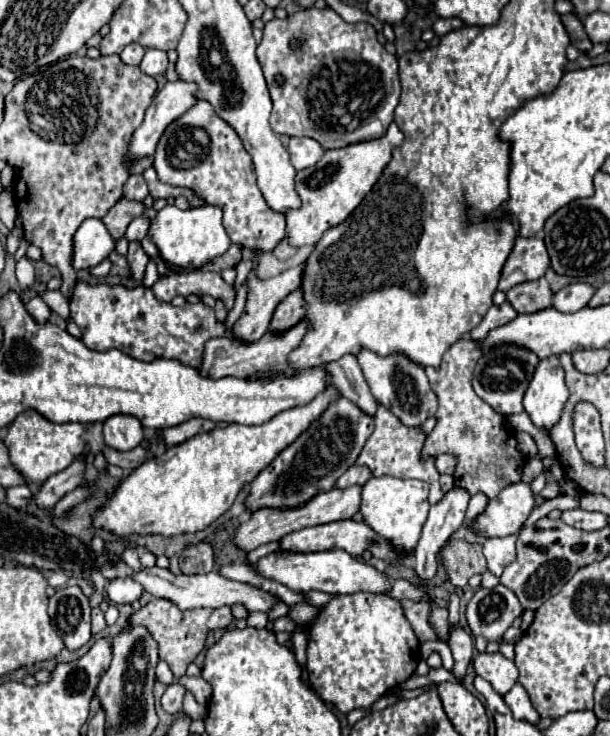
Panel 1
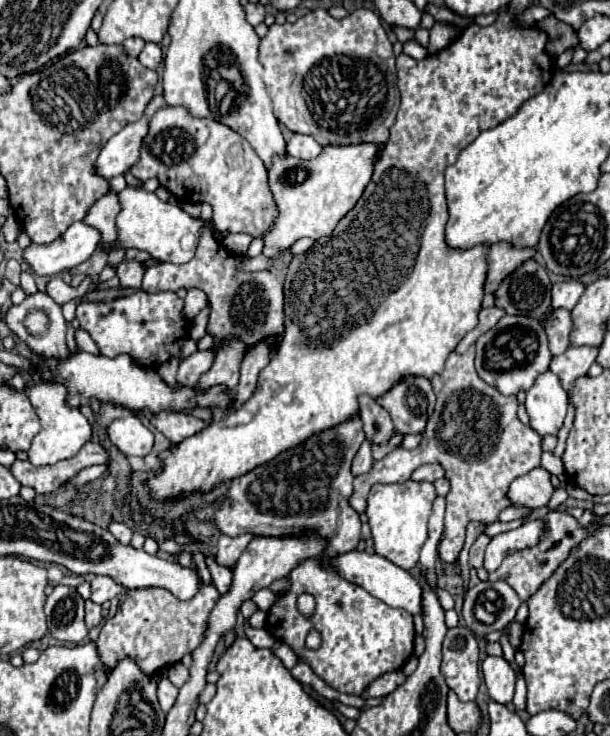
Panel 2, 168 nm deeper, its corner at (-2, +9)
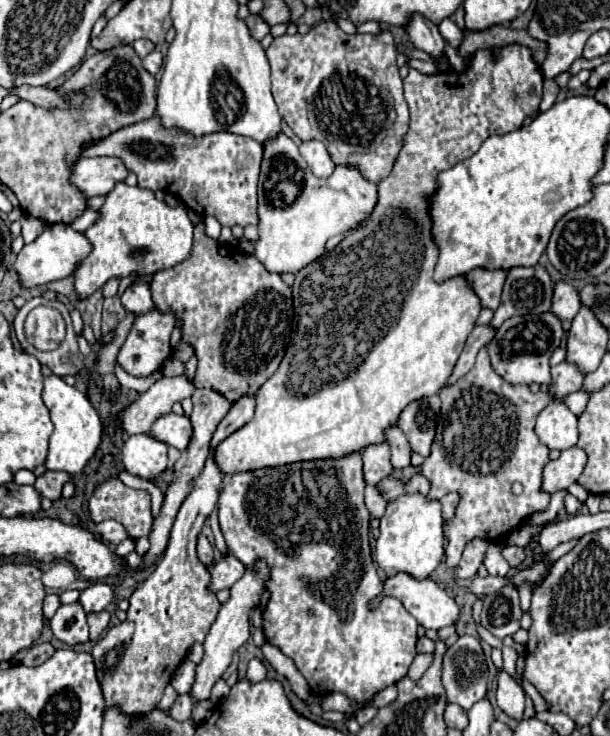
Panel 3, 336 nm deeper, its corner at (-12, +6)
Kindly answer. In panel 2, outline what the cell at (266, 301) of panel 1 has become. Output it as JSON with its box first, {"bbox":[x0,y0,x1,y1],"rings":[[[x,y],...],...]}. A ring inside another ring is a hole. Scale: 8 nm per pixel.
{"bbox":[196,340,244,392],"rings":[[[238,340],[226,342],[222,350],[216,354],[212,368],[198,380],[196,390],[206,392],[212,386],[226,386],[226,392],[232,392],[238,384],[240,376],[240,362],[244,358],[244,344]]]}

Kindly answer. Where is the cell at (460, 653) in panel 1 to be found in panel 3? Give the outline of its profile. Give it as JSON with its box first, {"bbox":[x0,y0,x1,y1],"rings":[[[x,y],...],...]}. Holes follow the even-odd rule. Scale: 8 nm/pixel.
{"bbox":[442,635,488,709],"rings":[[[472,635],[458,637],[458,641],[444,655],[444,671],[442,683],[446,687],[446,695],[450,703],[458,703],[464,709],[470,709],[476,701],[484,699],[488,689],[488,669],[484,661],[484,651],[480,647],[480,639]]]}

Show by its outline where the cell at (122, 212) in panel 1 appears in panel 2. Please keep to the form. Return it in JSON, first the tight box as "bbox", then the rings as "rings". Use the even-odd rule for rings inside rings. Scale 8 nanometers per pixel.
{"bbox":[82,194,118,240],"rings":[[[104,194],[98,198],[82,218],[84,224],[102,232],[104,240],[114,240],[114,220],[118,216],[118,198],[116,194]]]}

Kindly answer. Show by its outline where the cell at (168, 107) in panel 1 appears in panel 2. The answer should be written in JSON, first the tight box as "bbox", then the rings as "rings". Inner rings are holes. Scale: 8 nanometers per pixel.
{"bbox":[94,96,164,180],"rings":[[[154,96],[146,108],[142,120],[128,124],[102,146],[102,150],[94,162],[94,172],[98,176],[102,176],[104,180],[112,180],[114,176],[128,172],[130,164],[134,164],[134,160],[138,160],[138,148],[142,144],[142,136],[146,136],[146,116],[150,116],[150,112],[156,112],[162,106],[164,106],[162,96]]]}

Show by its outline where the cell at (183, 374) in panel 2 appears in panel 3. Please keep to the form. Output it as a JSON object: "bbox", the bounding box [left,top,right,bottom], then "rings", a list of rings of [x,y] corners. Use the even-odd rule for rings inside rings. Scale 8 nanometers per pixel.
{"bbox":[120,373,194,435],"rings":[[[184,373],[178,377],[162,377],[146,393],[142,393],[138,401],[120,413],[122,429],[126,435],[146,433],[158,417],[172,413],[172,405],[190,397],[194,389],[194,381],[186,379]]]}

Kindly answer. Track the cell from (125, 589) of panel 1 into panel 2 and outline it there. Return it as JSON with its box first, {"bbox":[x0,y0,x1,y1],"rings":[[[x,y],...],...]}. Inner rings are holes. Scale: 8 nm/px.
{"bbox":[90,576,122,604],"rings":[[[96,576],[90,582],[90,588],[92,588],[90,600],[96,604],[104,604],[122,592],[122,588],[118,588],[118,584],[114,584],[114,580],[110,580],[108,576]]]}

